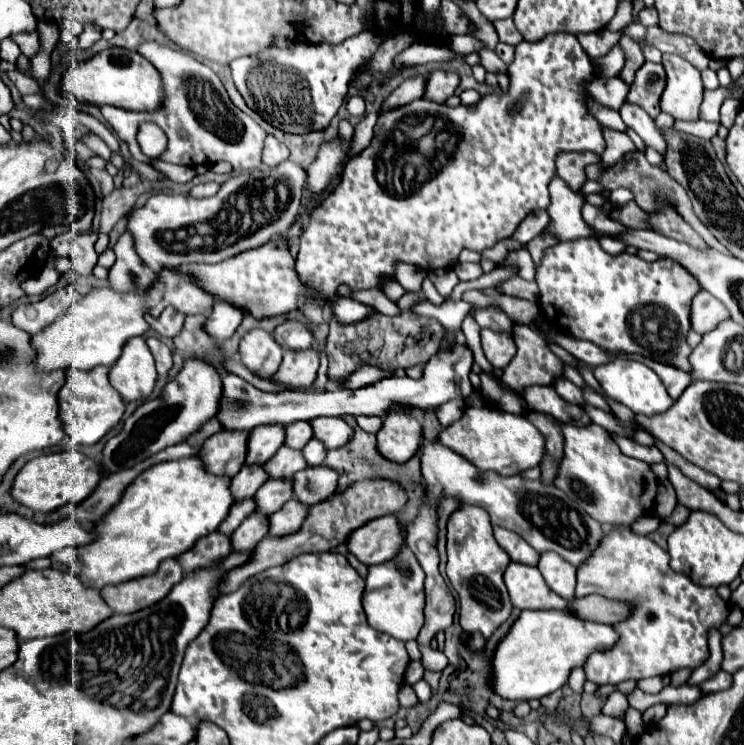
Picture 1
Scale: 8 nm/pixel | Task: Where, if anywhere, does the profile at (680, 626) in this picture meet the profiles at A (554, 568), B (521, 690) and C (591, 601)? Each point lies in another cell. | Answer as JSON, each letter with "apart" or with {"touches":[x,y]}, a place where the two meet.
{"A":{"touches":[575,582]},"B":{"touches":[606,648]},"C":{"touches":[610,599]}}

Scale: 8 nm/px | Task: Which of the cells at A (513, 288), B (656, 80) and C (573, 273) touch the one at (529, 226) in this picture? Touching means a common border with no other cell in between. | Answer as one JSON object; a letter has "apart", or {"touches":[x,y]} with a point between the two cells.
{"A":"apart","B":"apart","C":"apart"}

